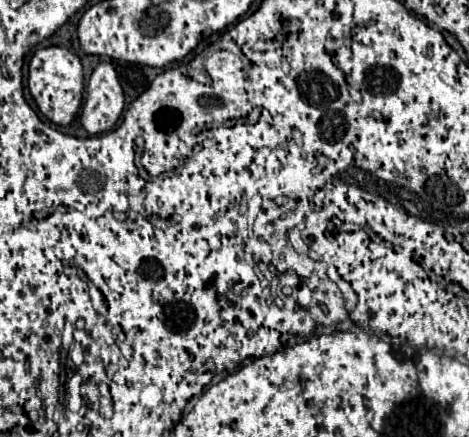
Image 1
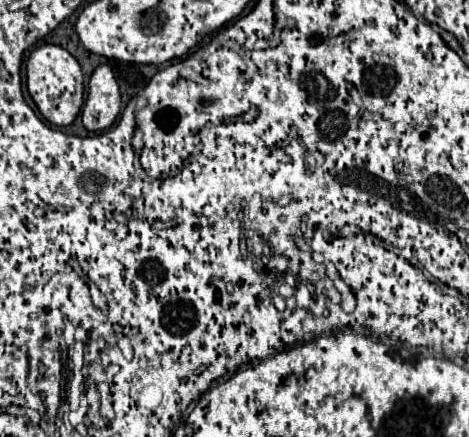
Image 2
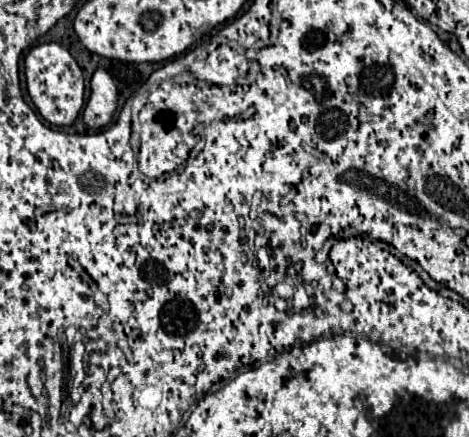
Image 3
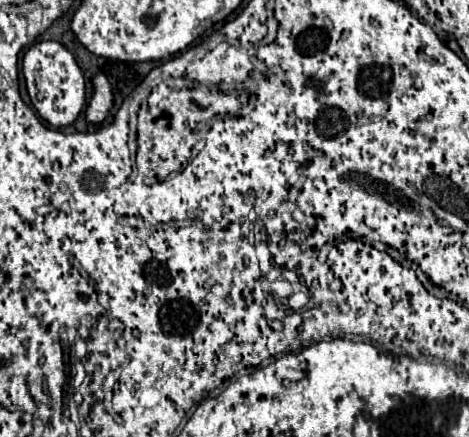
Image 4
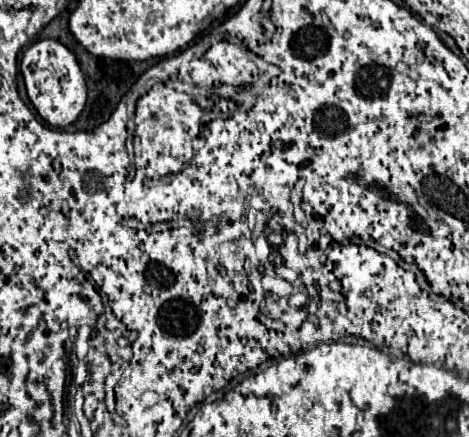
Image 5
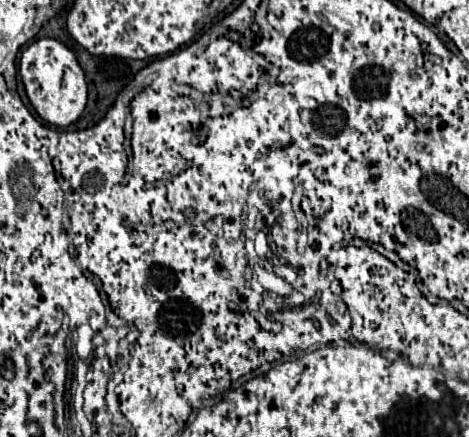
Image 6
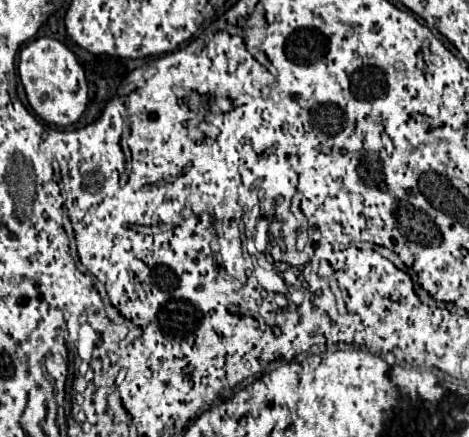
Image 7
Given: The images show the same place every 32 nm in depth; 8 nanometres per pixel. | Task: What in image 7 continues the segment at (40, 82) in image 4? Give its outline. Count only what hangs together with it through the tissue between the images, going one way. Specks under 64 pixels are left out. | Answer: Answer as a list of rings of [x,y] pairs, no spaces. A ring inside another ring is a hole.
[[[42,36],[26,44],[18,58],[18,74],[24,84],[30,107],[43,122],[54,126],[68,126],[82,116],[88,102],[85,70],[62,42]]]

